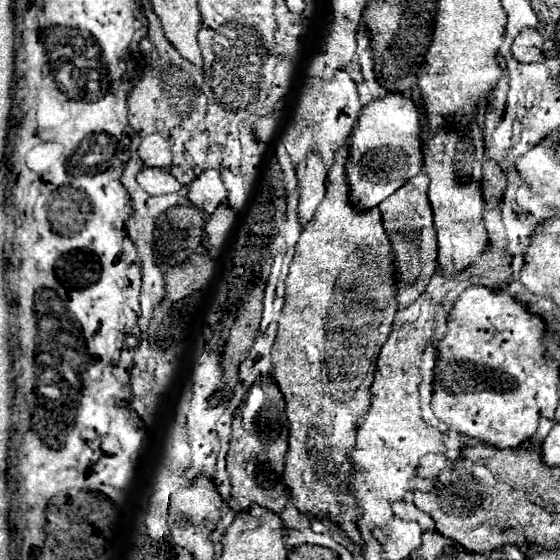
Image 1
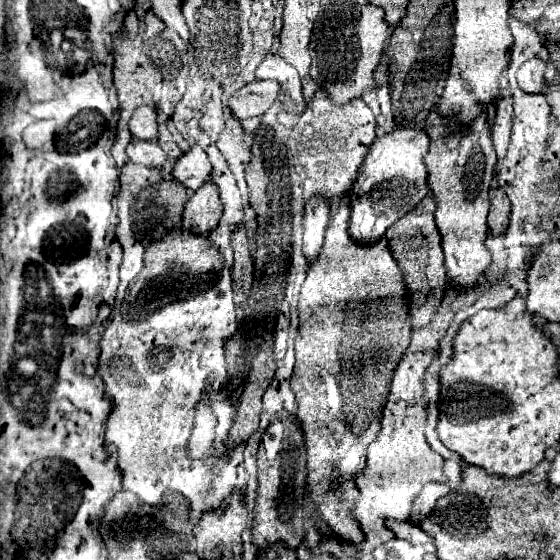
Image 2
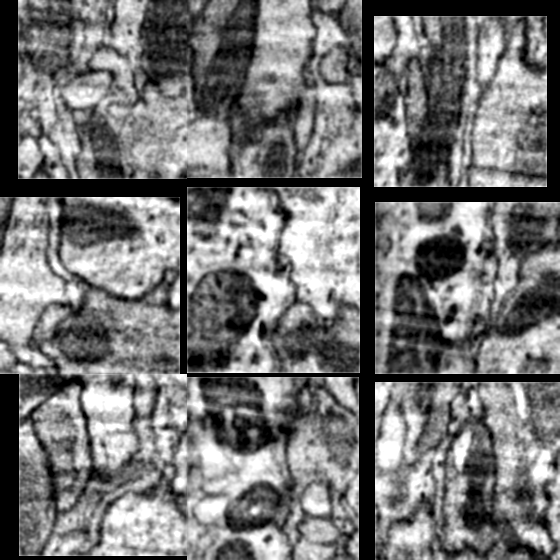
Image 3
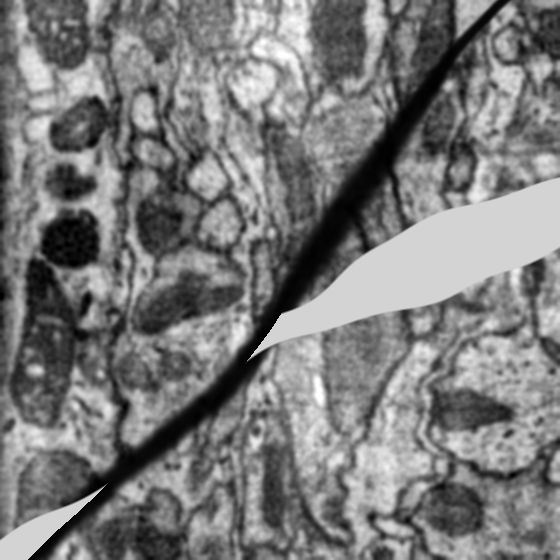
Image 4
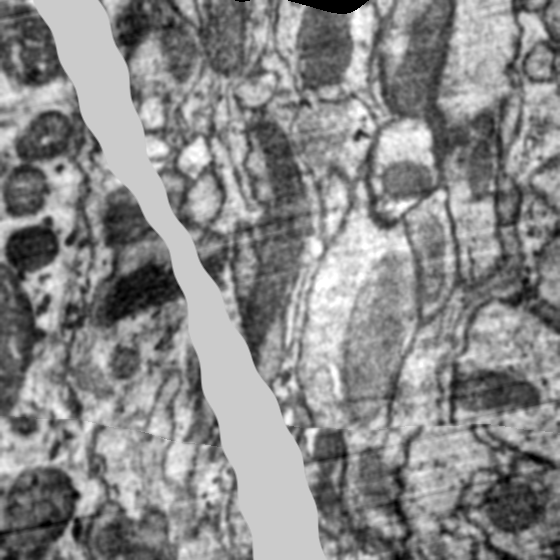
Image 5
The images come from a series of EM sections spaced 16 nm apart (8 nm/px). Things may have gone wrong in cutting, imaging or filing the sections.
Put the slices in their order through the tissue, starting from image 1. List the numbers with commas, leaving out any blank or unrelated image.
1, 5, 3, 2, 4

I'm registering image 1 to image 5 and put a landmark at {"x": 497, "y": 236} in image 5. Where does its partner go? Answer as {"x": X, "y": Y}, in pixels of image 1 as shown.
{"x": 480, "y": 222}

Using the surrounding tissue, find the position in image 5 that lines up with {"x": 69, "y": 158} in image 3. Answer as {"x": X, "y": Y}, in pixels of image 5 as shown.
{"x": 238, "y": 159}

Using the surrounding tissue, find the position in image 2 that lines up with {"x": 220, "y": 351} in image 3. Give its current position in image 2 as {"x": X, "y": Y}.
{"x": 47, "y": 538}

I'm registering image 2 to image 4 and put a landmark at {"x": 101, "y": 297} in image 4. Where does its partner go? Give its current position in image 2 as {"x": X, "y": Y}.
{"x": 91, "y": 291}

